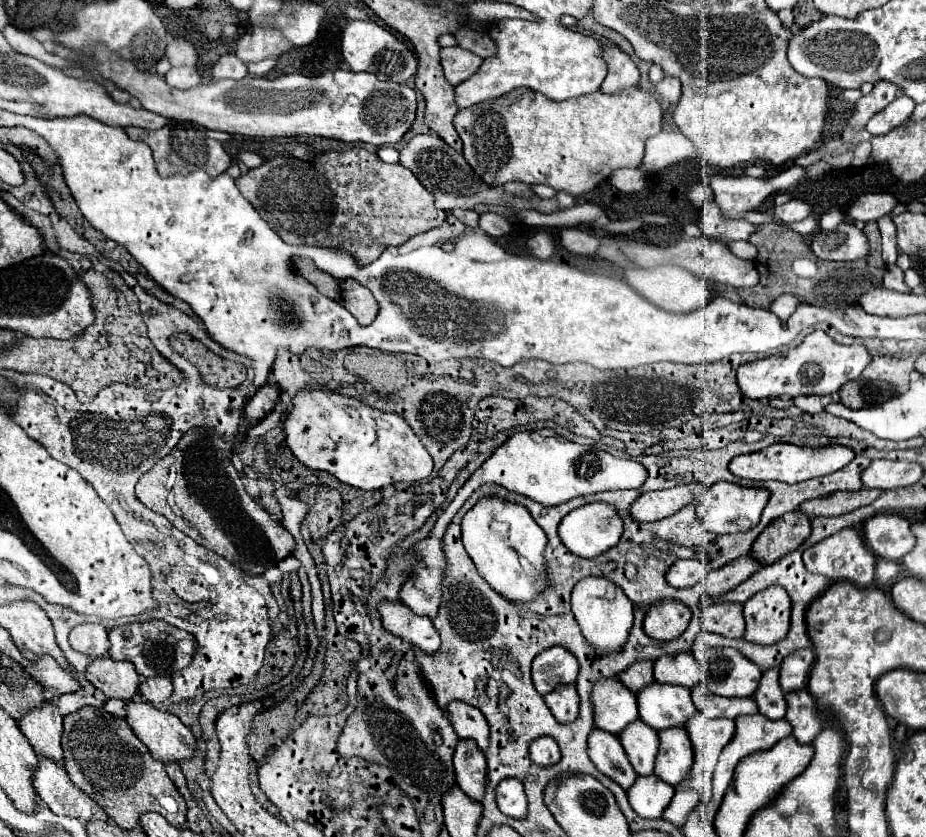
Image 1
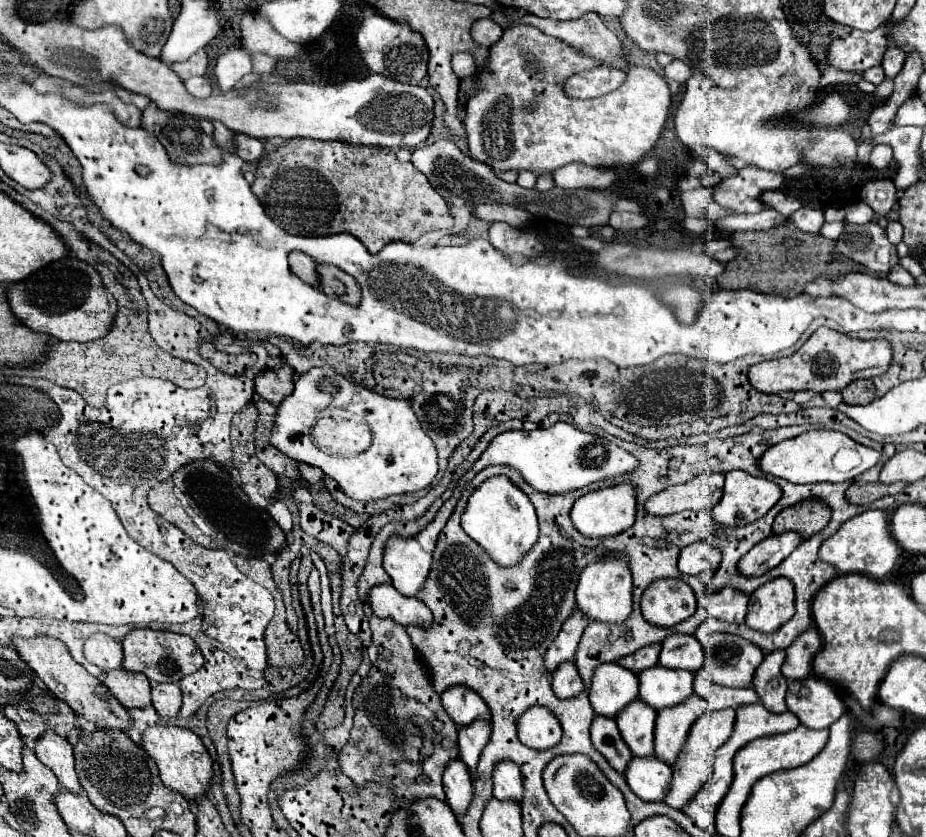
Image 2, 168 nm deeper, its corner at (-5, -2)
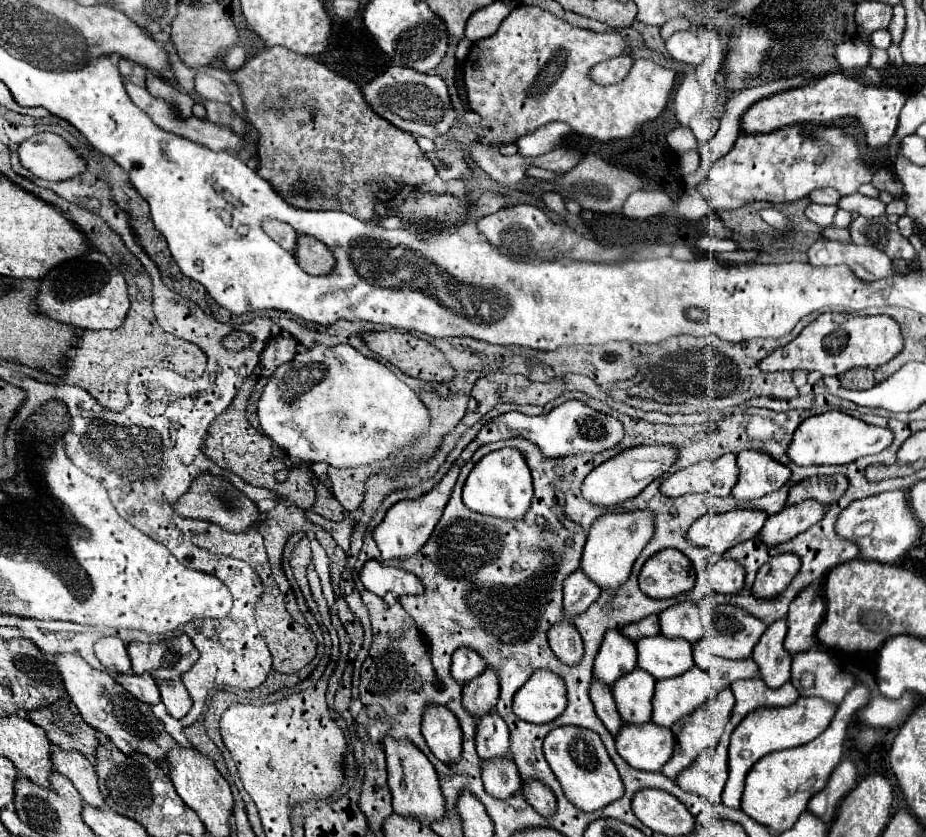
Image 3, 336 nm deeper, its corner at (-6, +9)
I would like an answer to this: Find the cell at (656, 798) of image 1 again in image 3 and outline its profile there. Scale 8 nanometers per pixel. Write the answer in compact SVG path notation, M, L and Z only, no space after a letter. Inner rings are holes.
M623 723L615 737L617 753L631 767L641 771L661 771L673 753L673 743L671 729L655 727L655 723L645 723L643 727Z

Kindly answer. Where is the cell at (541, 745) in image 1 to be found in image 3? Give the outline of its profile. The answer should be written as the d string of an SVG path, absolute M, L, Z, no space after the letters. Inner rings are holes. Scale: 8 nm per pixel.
M539 669L513 697L513 711L529 723L549 723L565 711L567 689L553 671Z

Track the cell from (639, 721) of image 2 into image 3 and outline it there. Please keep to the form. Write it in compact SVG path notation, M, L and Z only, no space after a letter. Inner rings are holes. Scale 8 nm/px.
M635 667L631 675L623 675L619 683L615 683L613 697L617 703L617 711L627 723L647 723L651 721L651 699L655 689L655 679L647 675L643 669Z

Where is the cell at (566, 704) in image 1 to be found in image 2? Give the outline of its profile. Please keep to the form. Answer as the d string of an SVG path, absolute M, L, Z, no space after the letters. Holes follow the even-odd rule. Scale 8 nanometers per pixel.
M572 662L558 666L558 670L552 674L552 690L560 700L568 700L568 698L582 694L584 684Z

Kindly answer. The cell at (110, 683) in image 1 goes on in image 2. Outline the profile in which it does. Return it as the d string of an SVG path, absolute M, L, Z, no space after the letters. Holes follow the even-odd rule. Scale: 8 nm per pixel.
M108 670L102 682L126 708L144 708L150 704L150 682L144 674Z

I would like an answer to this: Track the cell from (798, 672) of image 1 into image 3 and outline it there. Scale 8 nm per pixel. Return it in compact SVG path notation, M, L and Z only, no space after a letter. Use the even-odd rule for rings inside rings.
M811 585L799 591L787 613L789 631L785 637L785 649L791 655L809 651L817 645L815 631L823 621L823 615L825 615L825 601L823 595L817 591L817 587Z

